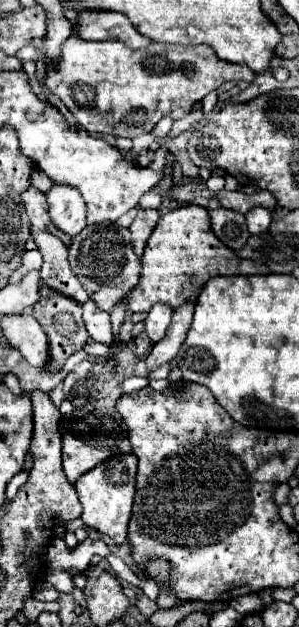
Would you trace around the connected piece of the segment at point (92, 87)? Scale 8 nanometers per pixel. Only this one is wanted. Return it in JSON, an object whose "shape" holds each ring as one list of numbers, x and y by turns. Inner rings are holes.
{"shape":[[71,35,61,53,59,69,47,71,45,83,53,95,57,95,63,105,71,111,77,123,81,123,85,129,93,133,109,133,119,137,139,137,143,133,149,133,161,117,169,115,171,119,181,119,191,111,191,105,195,101,201,101,207,93,215,91,225,81,252,82,254,71,245,65,231,65,223,59,217,59,213,49,209,45,161,45,153,43,147,45,147,49,127,49,123,41,101,41,101,43,87,43]]}

